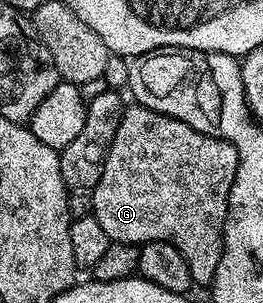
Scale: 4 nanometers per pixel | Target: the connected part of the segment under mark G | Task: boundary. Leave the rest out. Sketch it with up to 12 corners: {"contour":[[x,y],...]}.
{"contour":[[125,107],[90,189],[109,241],[211,285],[231,140]]}

